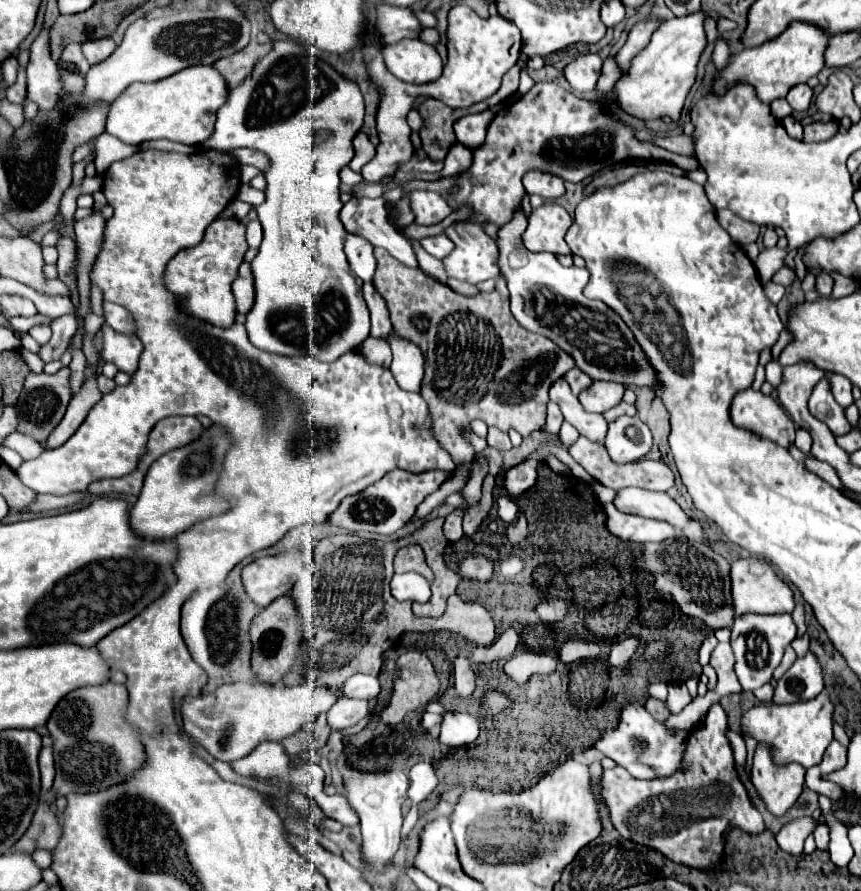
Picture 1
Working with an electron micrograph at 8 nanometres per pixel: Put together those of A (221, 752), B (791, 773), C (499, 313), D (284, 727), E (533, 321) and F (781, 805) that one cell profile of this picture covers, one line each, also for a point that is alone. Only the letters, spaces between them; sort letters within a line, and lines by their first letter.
A D
B F
C
E

